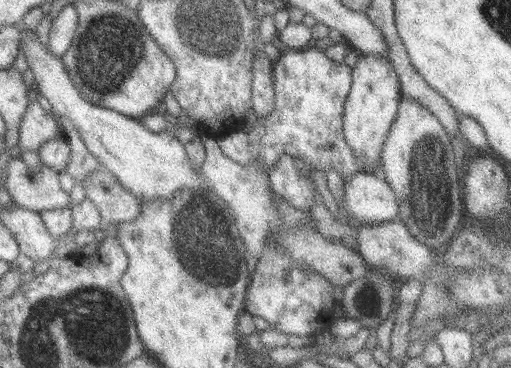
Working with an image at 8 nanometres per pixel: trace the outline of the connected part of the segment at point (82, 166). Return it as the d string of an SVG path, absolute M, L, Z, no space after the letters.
M60 117L56 122L61 133L64 134L65 142L69 147L68 162L66 162L63 172L66 172L76 180L82 180L90 172L98 170L98 162L87 152L81 141L79 141L79 135L73 131L71 123L63 117Z

